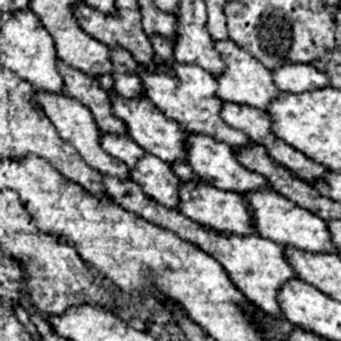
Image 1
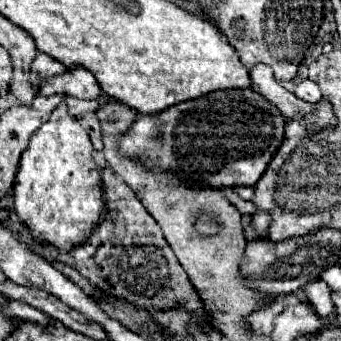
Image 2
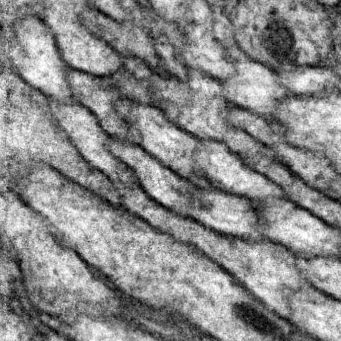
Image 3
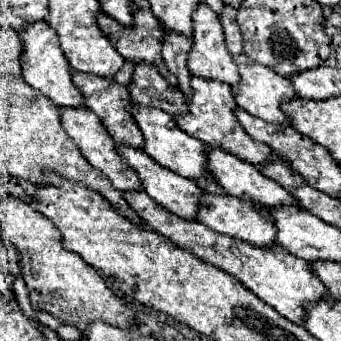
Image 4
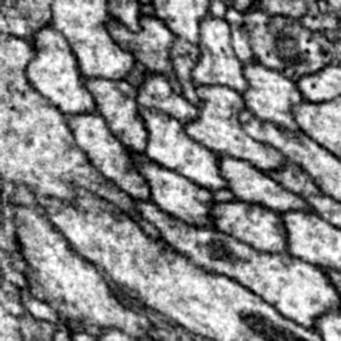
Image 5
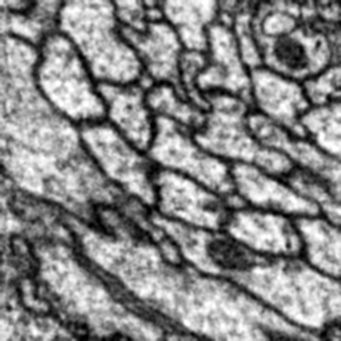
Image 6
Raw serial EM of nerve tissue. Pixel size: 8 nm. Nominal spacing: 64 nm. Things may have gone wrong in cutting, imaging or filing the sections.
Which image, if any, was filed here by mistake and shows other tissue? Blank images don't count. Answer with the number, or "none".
2

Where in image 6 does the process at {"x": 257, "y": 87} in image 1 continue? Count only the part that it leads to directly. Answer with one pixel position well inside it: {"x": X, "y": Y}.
{"x": 283, "y": 100}

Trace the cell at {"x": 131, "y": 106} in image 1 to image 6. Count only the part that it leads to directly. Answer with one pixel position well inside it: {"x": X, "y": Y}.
{"x": 173, "y": 148}

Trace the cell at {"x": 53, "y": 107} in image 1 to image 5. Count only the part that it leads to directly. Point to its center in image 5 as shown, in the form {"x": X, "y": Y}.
{"x": 109, "y": 156}

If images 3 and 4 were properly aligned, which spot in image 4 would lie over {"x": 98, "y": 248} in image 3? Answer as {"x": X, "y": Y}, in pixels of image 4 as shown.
{"x": 98, "y": 248}

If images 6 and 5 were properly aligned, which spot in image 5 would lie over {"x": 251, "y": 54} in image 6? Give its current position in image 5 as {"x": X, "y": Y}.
{"x": 251, "y": 54}

